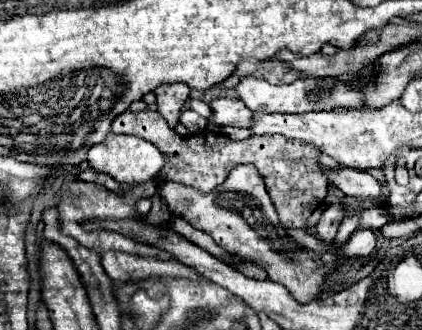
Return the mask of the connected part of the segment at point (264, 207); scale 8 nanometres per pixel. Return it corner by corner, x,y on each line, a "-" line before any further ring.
237,165
235,171
229,173
225,183
215,187
211,193
199,193
195,187
187,187
183,183
167,181
163,185
163,197
169,205
169,211
177,217
183,217
195,229
209,233
219,247
229,253
235,253
261,269
265,269
267,277
275,283
281,283
289,289
289,293
299,303
309,303
317,297
323,276
333,271
339,264
353,264
360,257
347,261
317,264
309,255
299,255
299,245
291,245
285,229
279,225
275,207
265,191
263,177
251,165

